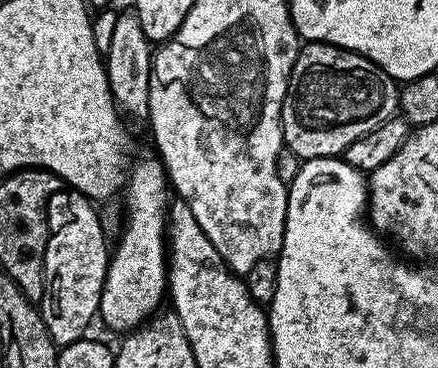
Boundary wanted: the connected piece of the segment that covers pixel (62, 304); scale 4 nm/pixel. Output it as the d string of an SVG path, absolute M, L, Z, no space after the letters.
M71 188L54 192L48 201L48 243L44 253L44 295L38 304L40 315L57 347L68 346L89 333L88 325L97 321L100 313L100 297L108 271L110 242L100 223L93 199Z

